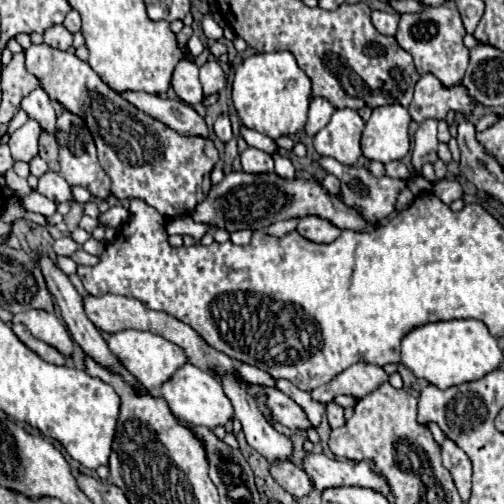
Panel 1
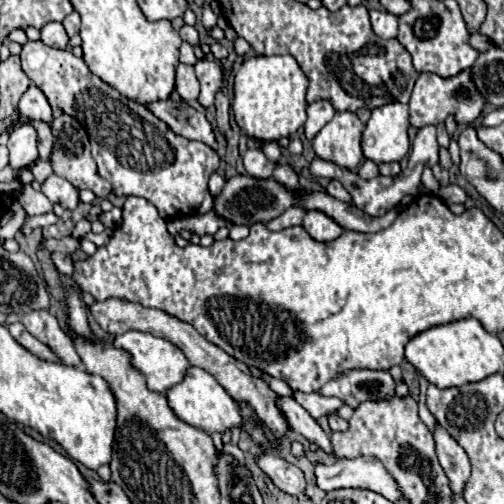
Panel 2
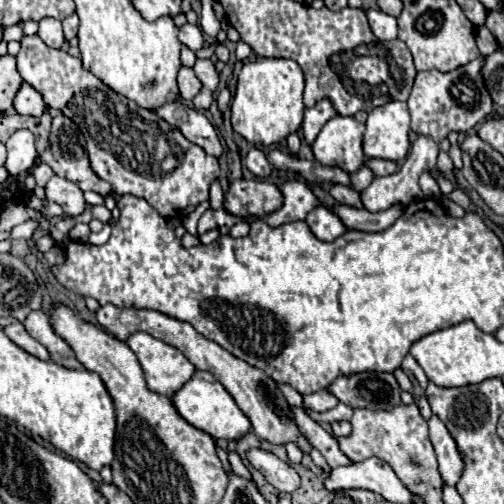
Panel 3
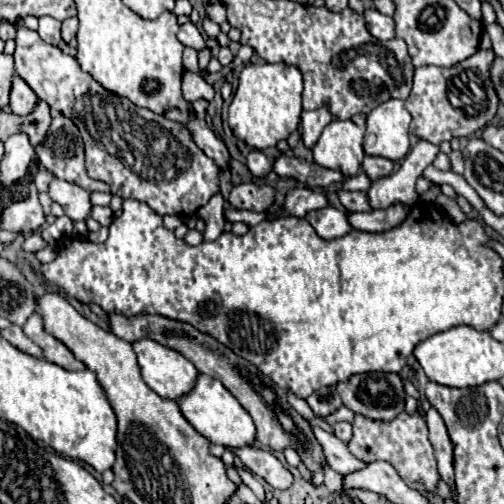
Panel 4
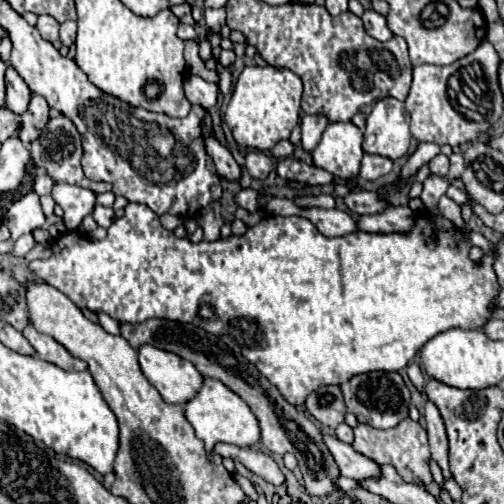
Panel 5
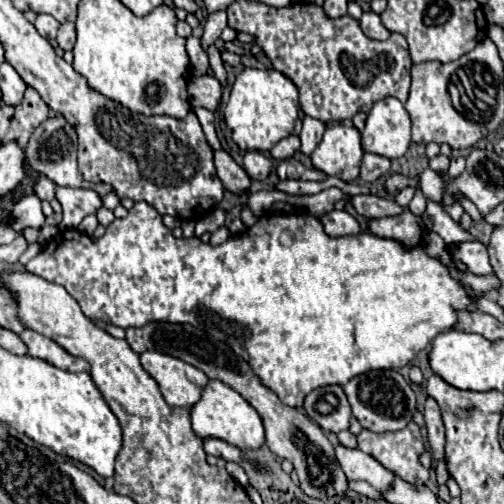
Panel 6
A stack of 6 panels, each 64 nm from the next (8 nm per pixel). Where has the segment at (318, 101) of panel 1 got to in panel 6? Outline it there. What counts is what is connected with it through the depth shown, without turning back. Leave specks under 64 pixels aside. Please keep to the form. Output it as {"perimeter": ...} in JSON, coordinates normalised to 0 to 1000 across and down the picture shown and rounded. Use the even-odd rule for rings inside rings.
{"perimeter":[[[607,230],[599,238],[599,262],[595,262],[599,294],[595,294],[595,302],[603,302],[603,306],[615,310],[623,302],[623,294],[631,290],[631,282],[639,278],[643,258],[647,258],[647,246],[639,238],[627,238],[627,234]]]}

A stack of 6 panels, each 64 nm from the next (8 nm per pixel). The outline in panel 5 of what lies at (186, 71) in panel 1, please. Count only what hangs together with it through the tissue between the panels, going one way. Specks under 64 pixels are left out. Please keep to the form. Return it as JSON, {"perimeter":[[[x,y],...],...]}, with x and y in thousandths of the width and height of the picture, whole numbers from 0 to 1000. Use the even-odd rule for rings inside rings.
{"perimeter":[[[373,151],[365,159],[365,187],[377,206],[397,206],[401,214],[421,214],[433,194],[433,167],[417,167],[397,151]]]}

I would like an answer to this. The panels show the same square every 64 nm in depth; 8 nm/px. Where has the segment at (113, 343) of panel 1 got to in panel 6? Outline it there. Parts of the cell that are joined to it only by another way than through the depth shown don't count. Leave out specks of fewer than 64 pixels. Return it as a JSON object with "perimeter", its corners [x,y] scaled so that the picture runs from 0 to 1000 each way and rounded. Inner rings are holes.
{"perimeter":[[[310,694],[282,698],[278,722],[313,758],[313,770],[337,806],[377,810],[397,794],[397,778],[413,758],[413,746],[401,734]]]}

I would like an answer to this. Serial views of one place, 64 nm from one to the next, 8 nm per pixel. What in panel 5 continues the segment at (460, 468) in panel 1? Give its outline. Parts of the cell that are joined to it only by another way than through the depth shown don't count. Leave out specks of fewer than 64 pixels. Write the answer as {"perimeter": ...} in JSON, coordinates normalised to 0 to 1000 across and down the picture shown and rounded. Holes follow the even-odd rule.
{"perimeter":[[[857,798],[845,802],[841,829],[845,829],[845,857],[849,857],[849,873],[853,873],[857,913],[865,913],[865,921],[877,929],[881,952],[889,952],[889,948],[897,948],[897,937],[889,929],[889,865],[885,865],[877,825]]]}

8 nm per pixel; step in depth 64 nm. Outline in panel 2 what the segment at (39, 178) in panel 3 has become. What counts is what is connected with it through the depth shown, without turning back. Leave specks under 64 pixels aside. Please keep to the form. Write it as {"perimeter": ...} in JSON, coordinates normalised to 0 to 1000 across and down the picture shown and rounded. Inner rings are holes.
{"perimeter":[[[71,317],[63,325],[63,345],[71,353],[71,361],[87,361],[99,345],[103,345],[103,329],[95,317]]]}

